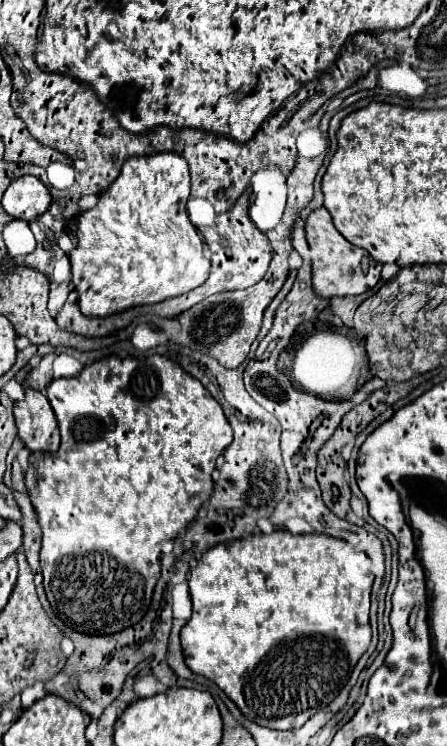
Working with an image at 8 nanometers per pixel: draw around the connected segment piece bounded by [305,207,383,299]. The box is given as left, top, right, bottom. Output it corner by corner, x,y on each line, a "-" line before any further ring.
325,207
315,209
305,223
307,243
311,249
311,263
313,263
313,289
319,297
337,297
337,295
359,295
367,289
373,289
381,279
381,263
375,263
373,257
355,245
351,245
347,239
339,235
339,231
333,227
331,215

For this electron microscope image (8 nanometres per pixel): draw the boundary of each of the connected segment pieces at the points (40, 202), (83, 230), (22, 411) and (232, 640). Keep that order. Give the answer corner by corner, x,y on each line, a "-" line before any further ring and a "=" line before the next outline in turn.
25,175
7,187
1,205
13,219
35,221
51,205
51,195
41,179
=
155,153
151,157
129,157
123,167
121,167
121,173
119,177
107,187
107,191
103,191
99,195
99,201
93,209
89,211
83,211
79,213
69,225
67,225
67,235
69,239
73,241
73,249
69,251
69,263
71,263
71,275
73,275
73,285
75,285
75,291
79,293
79,307
85,315
95,315
95,317
107,317
115,311
121,311
125,307
135,307
135,305
151,305
151,303
157,303
157,301
163,301
163,299
169,299
169,297
177,297
181,293
187,293
191,289
195,289
197,285
201,285
207,275
209,275
209,259
205,259
203,255
203,241
199,239
197,235
197,229
191,225
189,217
187,217
187,199
189,199
189,185
191,185
191,179
189,179
189,165
187,161
179,155
179,153
=
25,389
25,399
15,401
15,421
19,437
29,451
49,451
59,449
59,427
55,413
41,391
=
277,529
271,535
253,535
247,539
239,539
233,543
219,543
213,549
205,551
197,565
191,569
189,577
189,593
193,601
193,615
187,625
181,629
181,647
187,661
187,667
211,679
213,683
223,689
223,693
241,709
241,713
255,721
257,725
269,729
299,729
311,719
319,709
325,709
345,687
349,681
353,667
361,659
361,655
369,649
371,643
371,627
369,627
369,595
375,575
371,573
371,559
363,553
353,549
347,541
335,539
329,535
291,535
285,529

